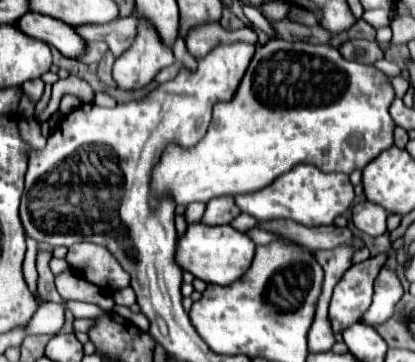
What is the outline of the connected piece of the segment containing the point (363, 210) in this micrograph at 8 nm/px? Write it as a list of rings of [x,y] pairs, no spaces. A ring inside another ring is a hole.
[[[363,201],[353,209],[353,223],[359,231],[379,237],[387,231],[387,211],[373,201]]]

